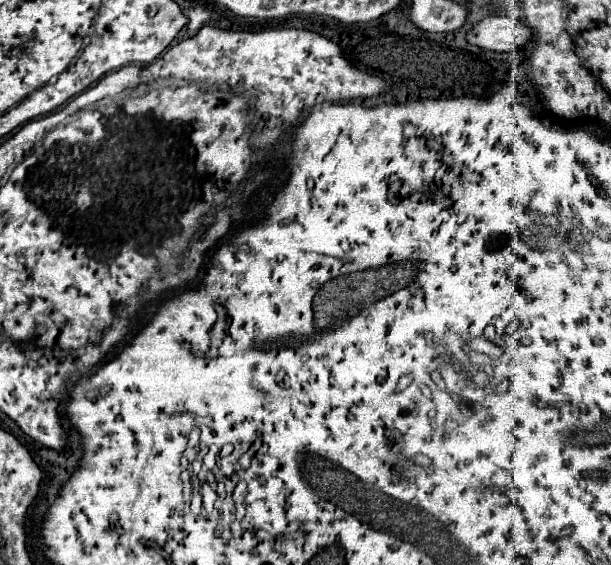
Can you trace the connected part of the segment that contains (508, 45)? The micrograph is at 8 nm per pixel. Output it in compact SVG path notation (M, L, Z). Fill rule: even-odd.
M488 16L468 32L470 44L494 52L508 52L522 48L528 44L530 38L532 32L524 28L524 22L510 16Z

